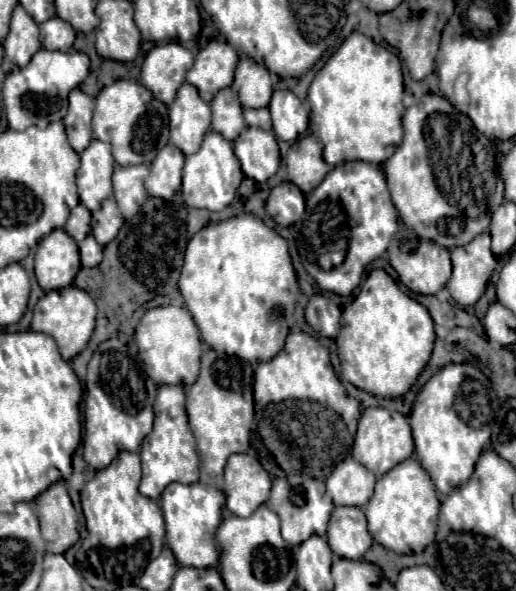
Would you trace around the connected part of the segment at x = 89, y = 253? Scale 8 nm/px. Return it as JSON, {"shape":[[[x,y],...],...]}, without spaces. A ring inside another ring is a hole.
{"shape":[[[88,234],[80,244],[80,258],[82,258],[82,266],[98,266],[102,260],[102,246],[94,240],[92,234]]]}

